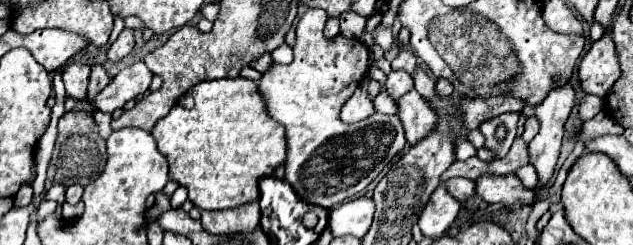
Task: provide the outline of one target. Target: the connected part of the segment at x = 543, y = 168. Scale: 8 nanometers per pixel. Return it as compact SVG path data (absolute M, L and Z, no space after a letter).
M564 83L556 85L548 97L534 107L534 115L540 121L540 133L530 141L530 157L542 183L548 183L552 177L564 135L564 123L574 107L574 101L576 91L570 83Z

